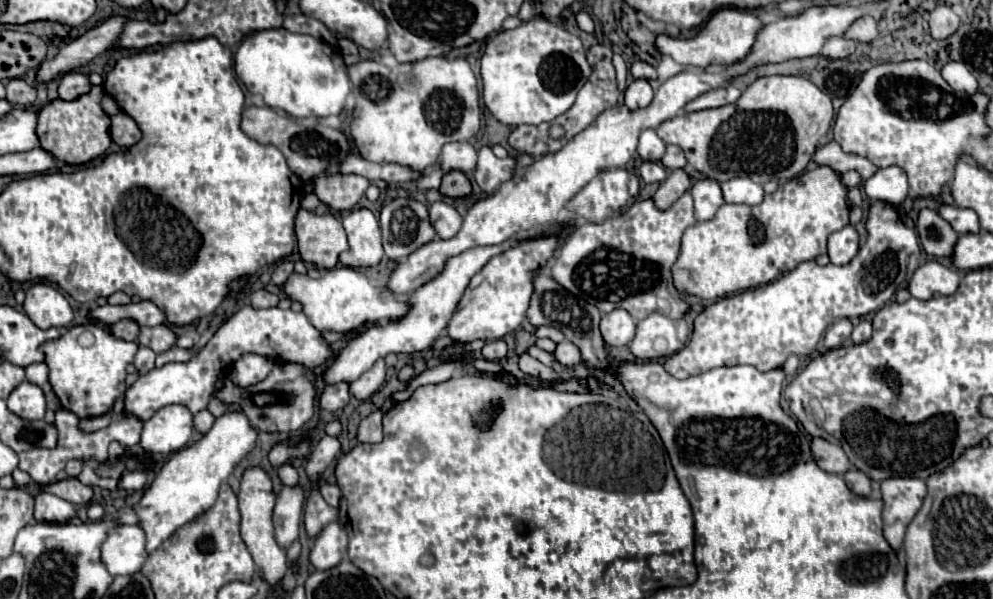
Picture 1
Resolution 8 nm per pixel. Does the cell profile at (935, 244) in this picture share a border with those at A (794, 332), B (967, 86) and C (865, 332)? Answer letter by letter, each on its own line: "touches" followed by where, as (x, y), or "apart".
A: touches (918, 239)
B: apart
C: apart

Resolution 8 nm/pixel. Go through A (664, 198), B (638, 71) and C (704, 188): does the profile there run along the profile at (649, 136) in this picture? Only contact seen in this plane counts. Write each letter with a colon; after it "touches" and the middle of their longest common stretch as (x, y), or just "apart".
A: apart
B: apart
C: apart

